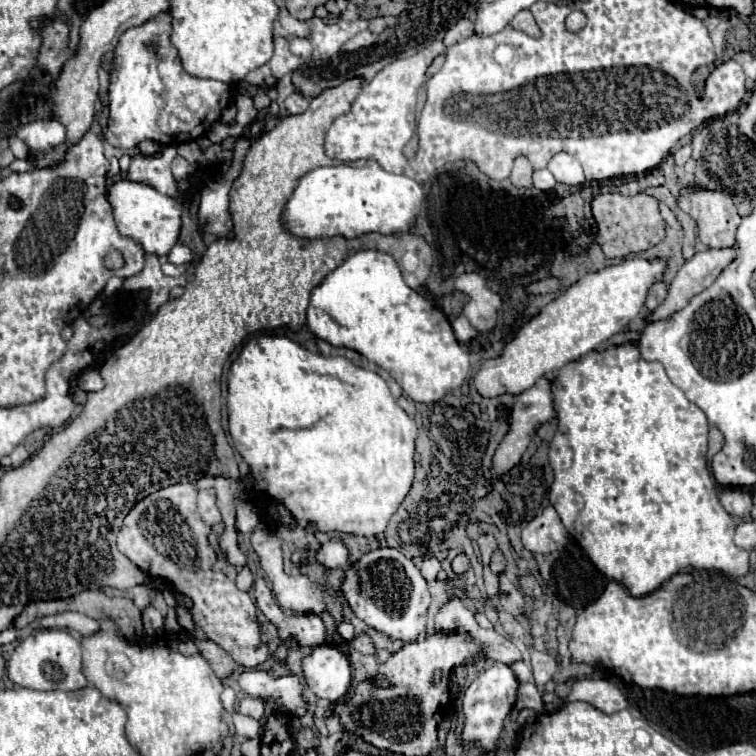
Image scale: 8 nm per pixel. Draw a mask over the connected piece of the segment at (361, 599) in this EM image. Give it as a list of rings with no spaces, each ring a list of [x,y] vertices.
[[[374,549],[354,561],[346,569],[338,593],[346,599],[358,619],[392,639],[414,641],[428,627],[426,611],[430,605],[430,591],[426,579],[398,549]]]

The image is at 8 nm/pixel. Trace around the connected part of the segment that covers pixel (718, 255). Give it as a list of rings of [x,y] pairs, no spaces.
[[[734,247],[726,249],[706,249],[702,253],[696,253],[692,259],[688,259],[678,275],[674,277],[666,301],[648,317],[650,321],[666,319],[678,309],[686,307],[688,301],[708,289],[716,277],[738,257]]]

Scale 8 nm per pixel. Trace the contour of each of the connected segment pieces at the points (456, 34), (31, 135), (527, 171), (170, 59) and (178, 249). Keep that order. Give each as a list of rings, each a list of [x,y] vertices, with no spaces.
[[[460,18],[460,21],[448,29],[448,35],[444,37],[446,45],[454,45],[456,41],[462,41],[466,37],[474,35],[474,21],[467,18]]]
[[[32,121],[18,129],[18,139],[22,139],[30,149],[48,151],[60,145],[66,137],[64,127],[58,121]]]
[[[516,157],[514,161],[514,169],[512,169],[512,175],[510,175],[510,181],[512,185],[516,187],[532,187],[532,165],[526,157]]]
[[[160,13],[158,17],[146,21],[146,25],[130,27],[120,35],[120,41],[114,49],[114,61],[110,71],[110,117],[108,117],[108,129],[104,133],[106,141],[110,145],[120,149],[134,149],[138,143],[150,139],[160,145],[180,145],[184,141],[196,141],[202,137],[218,119],[222,113],[222,87],[224,87],[224,107],[232,101],[230,85],[212,81],[212,79],[200,79],[188,75],[180,59],[176,55],[176,49],[170,43],[170,13]]]
[[[176,243],[174,247],[172,247],[172,251],[168,253],[168,261],[170,263],[174,263],[174,265],[182,265],[182,263],[188,263],[192,259],[192,251],[184,245],[184,243]]]

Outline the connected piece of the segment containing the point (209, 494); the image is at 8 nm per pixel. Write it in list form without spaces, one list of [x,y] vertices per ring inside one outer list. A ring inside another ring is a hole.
[[[204,489],[198,495],[198,513],[208,525],[216,525],[222,521],[220,511],[216,507],[216,491],[214,489]]]

